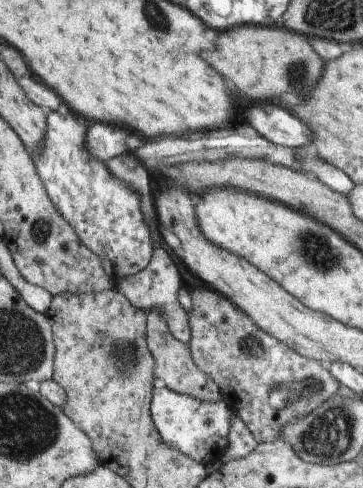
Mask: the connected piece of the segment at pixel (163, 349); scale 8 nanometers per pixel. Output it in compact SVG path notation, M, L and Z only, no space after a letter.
M148 311L146 314L146 346L154 363L154 378L162 380L167 389L205 403L222 400L217 384L195 367L188 344L177 341L167 331L166 323L158 316L158 313L153 313L153 311Z

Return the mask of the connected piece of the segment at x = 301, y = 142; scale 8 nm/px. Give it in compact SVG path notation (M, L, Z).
M255 103L244 112L247 124L273 145L288 148L311 148L314 136L305 123L300 122L288 108L271 103Z

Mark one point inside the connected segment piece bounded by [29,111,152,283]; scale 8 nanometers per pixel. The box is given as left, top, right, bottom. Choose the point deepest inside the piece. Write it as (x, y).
(103, 213)

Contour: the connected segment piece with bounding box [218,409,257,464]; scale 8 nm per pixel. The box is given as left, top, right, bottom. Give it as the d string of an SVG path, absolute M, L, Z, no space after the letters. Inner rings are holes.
M229 409L229 412L231 414L228 418L228 444L221 458L218 459L222 464L231 459L245 457L257 445L254 437L243 425L237 413L231 409Z

